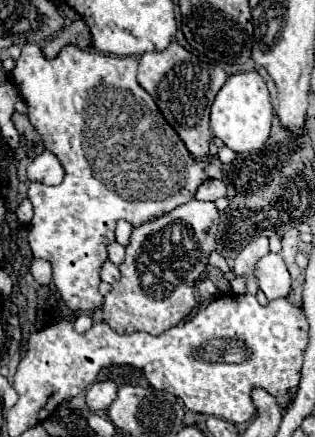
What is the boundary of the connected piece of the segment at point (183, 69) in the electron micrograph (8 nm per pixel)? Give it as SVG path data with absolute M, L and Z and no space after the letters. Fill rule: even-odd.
M170 42L168 48L162 52L146 52L140 56L140 86L154 98L168 124L176 130L176 134L182 138L188 152L196 160L208 156L208 142L212 138L208 126L210 106L226 78L228 74L220 66L198 60L198 56L182 48L178 42Z

